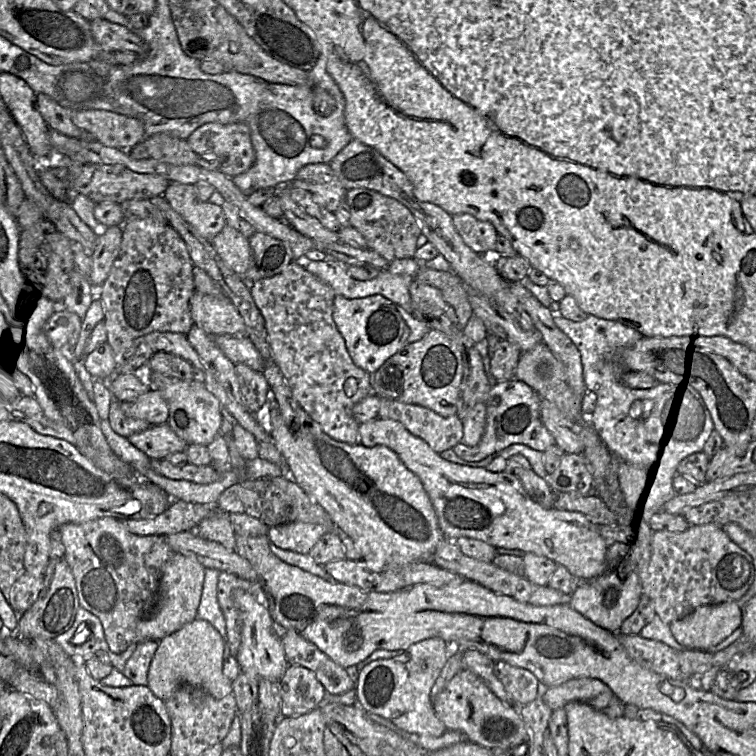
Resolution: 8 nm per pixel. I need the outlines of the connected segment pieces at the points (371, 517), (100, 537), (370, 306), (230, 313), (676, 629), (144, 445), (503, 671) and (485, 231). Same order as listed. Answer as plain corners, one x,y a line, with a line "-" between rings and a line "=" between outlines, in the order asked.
271,401
261,412
260,423
270,434
276,447
284,457
290,477
332,518
336,530
350,537
367,566
380,572
386,567
407,565
415,562
430,562
444,538
436,512
421,480
410,471
398,455
384,445
366,447
332,439
315,422
292,429
287,425
275,402
=
108,517
82,524
66,523
57,530
65,547
63,559
75,579
80,607
99,618
110,650
121,653
130,644
141,642
136,631
137,624
156,604
164,566
174,554
166,540
167,536
137,535
128,531
122,520
=
378,294
354,299
335,295
332,316
345,340
352,361
371,375
396,352
408,344
421,340
430,331
426,323
=
195,291
190,299
190,312
194,325
211,336
246,336
243,318
223,293
=
737,602
699,607
670,625
673,637
689,650
707,651
741,626
742,610
=
167,423
153,425
127,439
150,460
163,460
173,453
184,451
187,445
=
500,660
494,663
494,674
516,707
524,706
539,697
539,680
529,670
=
465,213
452,215
452,220
468,247
482,255
494,253
498,233
491,223

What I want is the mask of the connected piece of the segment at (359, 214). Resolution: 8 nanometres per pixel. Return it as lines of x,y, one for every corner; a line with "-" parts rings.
367,188
347,190
345,200
350,210
351,225
362,234
367,249
377,252
388,262
414,257
418,248
417,240
422,232
418,221
407,207
394,198

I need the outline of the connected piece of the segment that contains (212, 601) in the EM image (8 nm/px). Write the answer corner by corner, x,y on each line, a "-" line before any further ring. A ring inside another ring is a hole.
206,568
201,600
197,612
197,619
206,620
220,633
226,642
228,654
235,656
237,651
231,651
227,642
226,621
218,603
218,579
220,571

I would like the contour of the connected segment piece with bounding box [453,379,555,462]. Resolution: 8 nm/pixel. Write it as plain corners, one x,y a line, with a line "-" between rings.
519,380
493,382
486,401
486,425
480,442
473,447
458,443
453,451
463,460
476,462
513,444
524,444
544,452
555,444
552,434
544,426
540,414
540,396

